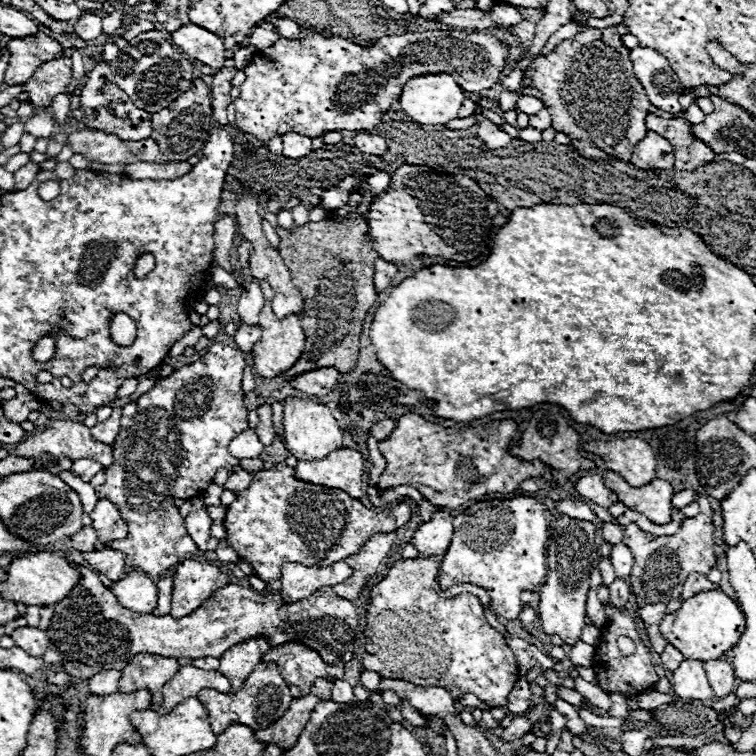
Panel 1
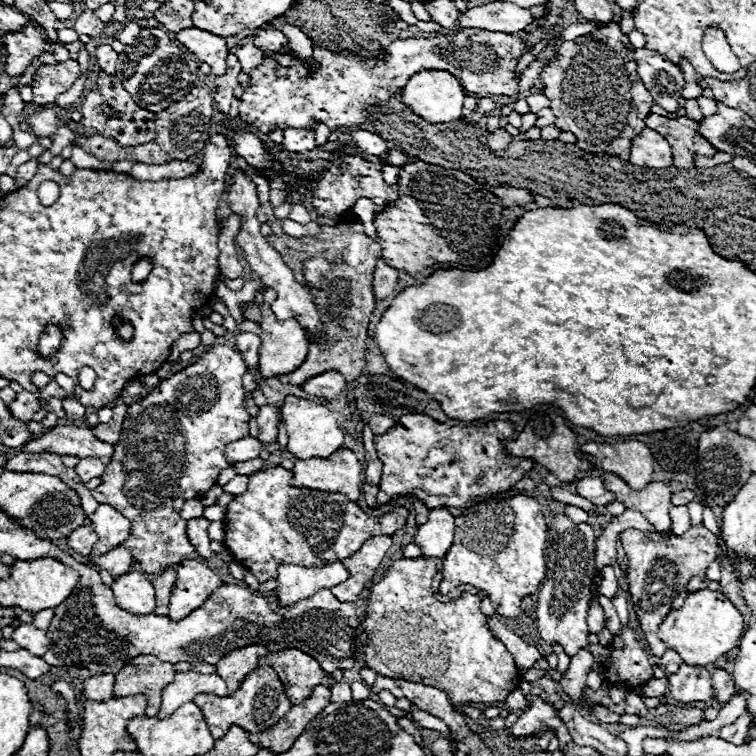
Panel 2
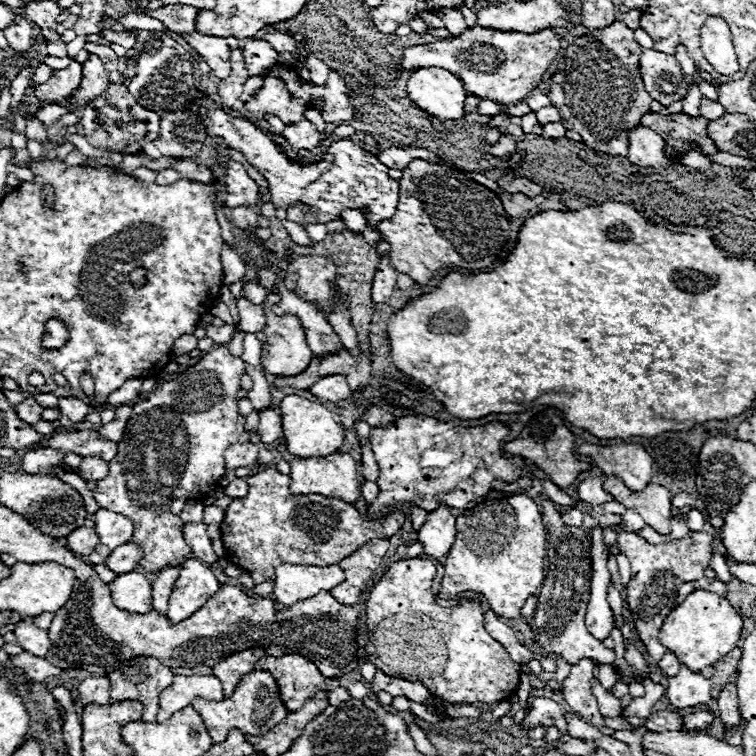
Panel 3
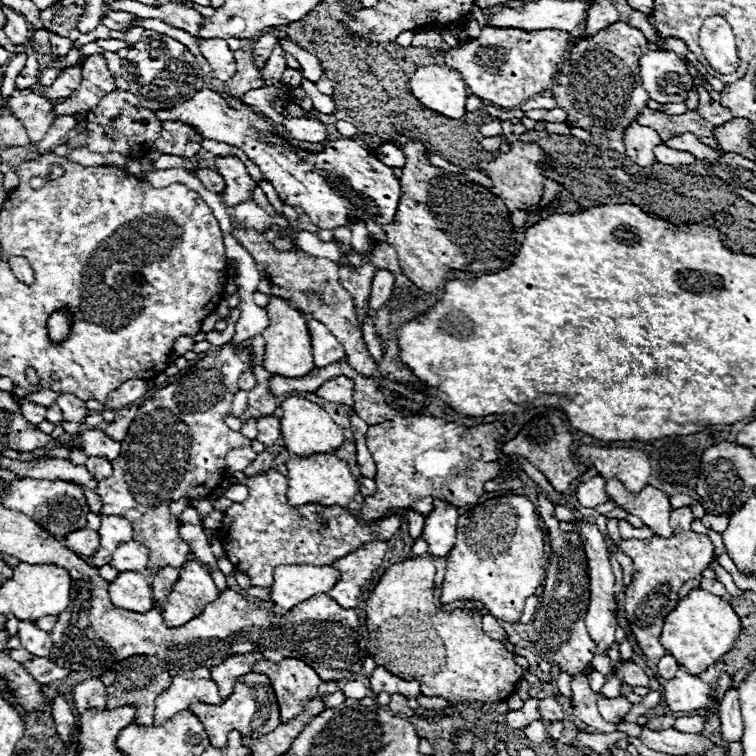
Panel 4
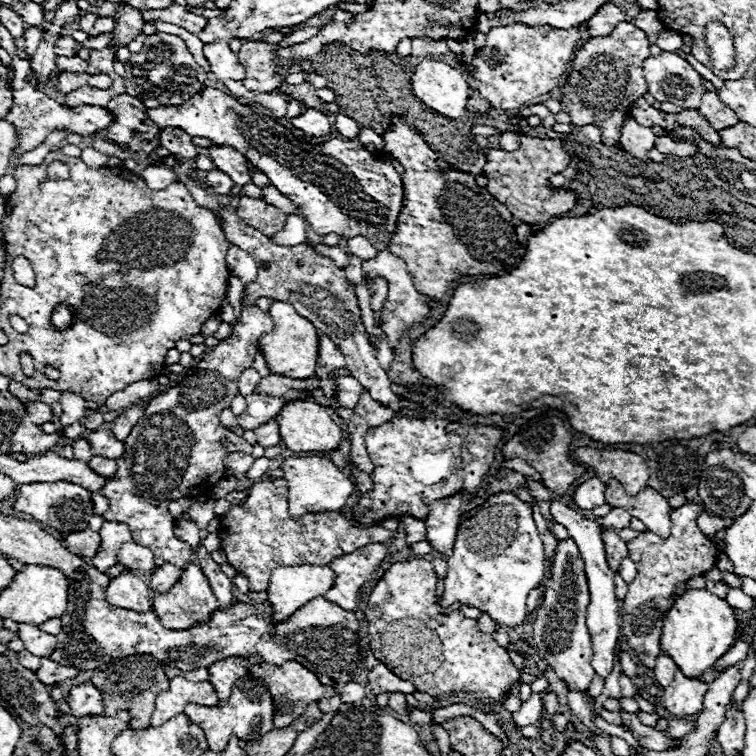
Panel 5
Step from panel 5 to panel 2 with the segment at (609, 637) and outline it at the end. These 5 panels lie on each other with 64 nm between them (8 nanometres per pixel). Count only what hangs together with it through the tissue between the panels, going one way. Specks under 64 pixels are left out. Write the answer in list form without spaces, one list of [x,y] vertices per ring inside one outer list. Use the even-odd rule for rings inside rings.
[[[594,598],[594,600],[590,602],[587,624],[588,630],[590,630],[592,634],[600,634],[600,632],[606,628],[606,614],[604,614],[604,608],[600,606],[598,598]]]

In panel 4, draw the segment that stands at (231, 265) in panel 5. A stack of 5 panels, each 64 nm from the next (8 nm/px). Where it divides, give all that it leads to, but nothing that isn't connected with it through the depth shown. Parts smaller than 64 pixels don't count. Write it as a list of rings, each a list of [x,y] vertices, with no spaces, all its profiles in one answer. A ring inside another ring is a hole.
[[[172,168],[164,170],[156,170],[146,172],[146,179],[154,188],[163,188],[172,183],[183,183],[190,189],[197,191],[204,200],[208,200],[208,206],[212,208],[222,234],[224,234],[224,242],[226,242],[226,260],[228,264],[234,262],[236,264],[236,284],[238,284],[238,298],[240,298],[240,320],[236,322],[236,333],[230,344],[220,346],[220,350],[216,350],[214,354],[206,354],[206,358],[202,358],[198,362],[198,366],[190,366],[186,372],[182,372],[182,382],[178,384],[170,384],[166,388],[160,388],[158,392],[154,392],[150,396],[150,400],[146,400],[138,412],[134,422],[128,428],[126,438],[122,440],[122,452],[120,458],[116,458],[116,462],[112,462],[114,466],[114,474],[112,478],[106,478],[104,482],[98,482],[96,492],[102,496],[104,506],[102,506],[102,514],[116,514],[122,518],[128,518],[128,522],[132,522],[132,532],[134,532],[134,540],[136,542],[144,542],[144,546],[148,546],[150,550],[150,562],[148,568],[158,570],[160,566],[176,566],[182,568],[184,562],[188,560],[190,546],[186,542],[182,542],[182,538],[178,536],[178,528],[180,528],[180,520],[170,514],[168,504],[174,500],[178,500],[180,496],[190,496],[190,494],[200,494],[200,492],[212,492],[222,480],[224,480],[224,472],[226,472],[226,452],[230,448],[236,446],[250,446],[250,440],[246,436],[242,436],[240,432],[230,430],[224,422],[222,422],[222,414],[228,414],[232,410],[232,398],[238,392],[238,378],[240,374],[248,368],[250,362],[250,350],[244,345],[246,336],[251,336],[253,339],[256,334],[262,334],[268,324],[270,318],[266,314],[264,308],[256,306],[252,300],[252,294],[256,290],[256,282],[260,280],[260,272],[258,266],[254,262],[254,258],[230,236],[232,230],[232,220],[226,214],[226,206],[220,202],[220,196],[207,190],[200,180],[193,174],[187,172],[183,168]],[[238,343],[244,345],[244,350],[240,354],[236,354],[235,347]]]

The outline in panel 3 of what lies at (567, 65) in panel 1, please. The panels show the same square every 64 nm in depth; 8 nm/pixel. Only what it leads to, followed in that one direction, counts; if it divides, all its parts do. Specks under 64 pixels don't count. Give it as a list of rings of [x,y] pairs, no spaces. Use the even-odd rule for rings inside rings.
[[[614,22],[604,30],[596,30],[594,34],[586,34],[576,38],[566,50],[560,52],[558,68],[550,76],[550,100],[562,112],[562,124],[568,130],[576,130],[582,134],[582,142],[598,152],[610,156],[628,156],[628,132],[640,124],[642,114],[650,110],[650,94],[646,92],[640,72],[638,58],[642,46],[634,38],[634,30],[624,26],[622,22]]]

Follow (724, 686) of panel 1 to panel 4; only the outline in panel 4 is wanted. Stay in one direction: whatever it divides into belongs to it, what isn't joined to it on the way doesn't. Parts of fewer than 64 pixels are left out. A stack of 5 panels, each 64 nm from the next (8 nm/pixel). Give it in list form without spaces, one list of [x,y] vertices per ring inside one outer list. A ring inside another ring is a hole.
[[[730,688],[720,704],[720,730],[722,730],[722,740],[724,742],[740,742],[744,734],[744,724],[742,724],[742,714],[740,714],[740,702],[738,702],[738,692]]]

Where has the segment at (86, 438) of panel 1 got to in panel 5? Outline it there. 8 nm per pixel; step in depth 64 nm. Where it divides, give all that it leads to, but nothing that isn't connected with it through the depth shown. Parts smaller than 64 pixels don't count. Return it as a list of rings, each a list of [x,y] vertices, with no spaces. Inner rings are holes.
[[[96,430],[96,432],[88,434],[88,440],[92,444],[94,456],[122,458],[122,454],[124,454],[124,442],[116,440],[116,436],[110,430]]]

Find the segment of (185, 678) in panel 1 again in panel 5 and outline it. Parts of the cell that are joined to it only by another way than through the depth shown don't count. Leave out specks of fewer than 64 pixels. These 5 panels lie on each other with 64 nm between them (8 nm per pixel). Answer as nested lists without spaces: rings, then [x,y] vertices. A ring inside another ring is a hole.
[[[180,676],[170,680],[170,688],[156,698],[150,726],[160,726],[184,710],[186,704],[218,706],[216,690],[210,682],[188,682]]]

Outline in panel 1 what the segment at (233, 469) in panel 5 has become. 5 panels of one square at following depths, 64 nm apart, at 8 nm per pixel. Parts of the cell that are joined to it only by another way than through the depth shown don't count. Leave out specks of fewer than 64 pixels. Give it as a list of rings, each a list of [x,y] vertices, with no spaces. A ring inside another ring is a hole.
[[[244,430],[242,434],[238,434],[230,444],[228,444],[228,454],[232,454],[234,458],[238,460],[244,460],[244,458],[258,458],[262,456],[264,452],[264,446],[262,442],[258,440],[256,432],[254,430]]]

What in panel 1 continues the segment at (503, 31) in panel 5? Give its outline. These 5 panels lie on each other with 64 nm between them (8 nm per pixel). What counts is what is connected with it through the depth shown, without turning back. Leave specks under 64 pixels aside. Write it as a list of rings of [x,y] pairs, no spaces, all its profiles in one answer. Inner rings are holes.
[[[300,28],[302,30],[302,38],[300,40],[286,40],[286,38],[280,38],[274,46],[270,48],[264,48],[264,50],[258,50],[252,64],[244,70],[246,74],[246,80],[244,84],[240,86],[240,98],[236,98],[236,126],[242,128],[244,132],[252,134],[256,140],[260,142],[268,142],[270,136],[278,134],[286,134],[286,132],[298,132],[298,134],[304,134],[304,136],[310,136],[310,138],[316,138],[320,136],[322,132],[332,132],[332,130],[352,130],[352,132],[362,132],[362,130],[370,130],[374,128],[376,124],[380,124],[384,112],[390,108],[390,104],[400,96],[402,88],[406,86],[406,82],[412,78],[412,76],[418,76],[418,74],[438,74],[438,72],[446,72],[446,74],[452,74],[456,78],[456,82],[460,82],[462,90],[466,92],[482,92],[482,90],[488,90],[488,88],[494,88],[502,78],[504,78],[504,68],[506,68],[506,62],[510,60],[510,44],[498,40],[496,36],[490,36],[490,34],[482,34],[478,30],[446,30],[446,32],[406,32],[402,36],[384,36],[382,40],[378,40],[374,46],[370,48],[362,48],[354,42],[348,42],[344,38],[338,38],[338,36],[320,36],[320,34],[308,34],[306,28]]]

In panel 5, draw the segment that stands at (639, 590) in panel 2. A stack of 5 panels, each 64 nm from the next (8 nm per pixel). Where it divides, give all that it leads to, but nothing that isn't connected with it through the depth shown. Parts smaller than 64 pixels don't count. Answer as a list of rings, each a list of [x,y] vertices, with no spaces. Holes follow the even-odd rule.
[[[686,502],[681,508],[671,510],[670,538],[664,540],[660,536],[654,536],[648,530],[628,542],[630,560],[636,564],[638,574],[636,574],[634,582],[628,586],[628,594],[622,602],[622,608],[624,608],[622,638],[630,646],[630,652],[638,658],[638,662],[648,670],[654,668],[656,656],[662,654],[662,648],[660,648],[662,620],[674,602],[672,592],[674,592],[676,584],[680,584],[692,576],[700,576],[700,574],[708,572],[710,568],[714,568],[714,564],[716,564],[716,558],[718,558],[716,544],[698,530],[697,520],[702,512],[704,512],[704,506],[700,506],[696,502]]]

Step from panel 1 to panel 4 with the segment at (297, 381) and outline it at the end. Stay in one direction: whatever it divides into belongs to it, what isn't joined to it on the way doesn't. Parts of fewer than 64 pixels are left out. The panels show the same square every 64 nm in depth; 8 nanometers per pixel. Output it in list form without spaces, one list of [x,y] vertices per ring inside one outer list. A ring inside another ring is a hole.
[[[338,376],[328,380],[326,384],[322,384],[316,394],[320,398],[326,398],[330,402],[338,402],[344,406],[352,406],[354,404],[354,382],[346,376]]]

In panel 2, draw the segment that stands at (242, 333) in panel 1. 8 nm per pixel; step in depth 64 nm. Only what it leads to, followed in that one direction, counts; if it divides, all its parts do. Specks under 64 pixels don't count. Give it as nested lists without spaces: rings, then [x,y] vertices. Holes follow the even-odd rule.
[[[246,332],[246,334],[238,334],[236,336],[236,346],[244,358],[244,362],[248,362],[248,370],[258,376],[258,350],[260,350],[260,336]]]

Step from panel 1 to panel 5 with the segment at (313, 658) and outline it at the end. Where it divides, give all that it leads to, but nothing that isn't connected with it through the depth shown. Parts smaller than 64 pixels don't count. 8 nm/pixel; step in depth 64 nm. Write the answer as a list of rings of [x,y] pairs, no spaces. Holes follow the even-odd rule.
[[[286,662],[282,666],[274,666],[274,664],[256,664],[250,668],[250,672],[254,676],[258,676],[264,684],[268,684],[268,692],[272,694],[274,706],[276,706],[276,724],[274,728],[286,728],[294,722],[294,718],[298,718],[300,714],[304,714],[304,710],[312,704],[318,702],[322,698],[332,698],[336,694],[336,690],[332,690],[332,686],[322,686],[320,680],[302,664],[298,662]]]

